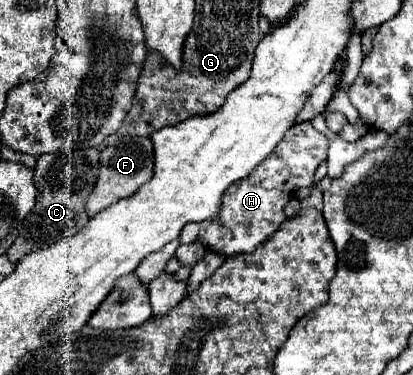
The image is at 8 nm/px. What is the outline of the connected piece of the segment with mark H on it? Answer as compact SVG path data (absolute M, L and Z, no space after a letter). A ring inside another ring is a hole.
M308 121L290 127L272 155L260 163L260 167L256 167L246 179L240 179L228 187L220 215L208 223L188 223L180 233L180 243L200 241L206 249L222 253L224 257L232 257L236 253L252 253L286 219L284 207L294 197L294 193L300 187L314 185L314 171L326 159L326 151L328 139Z

